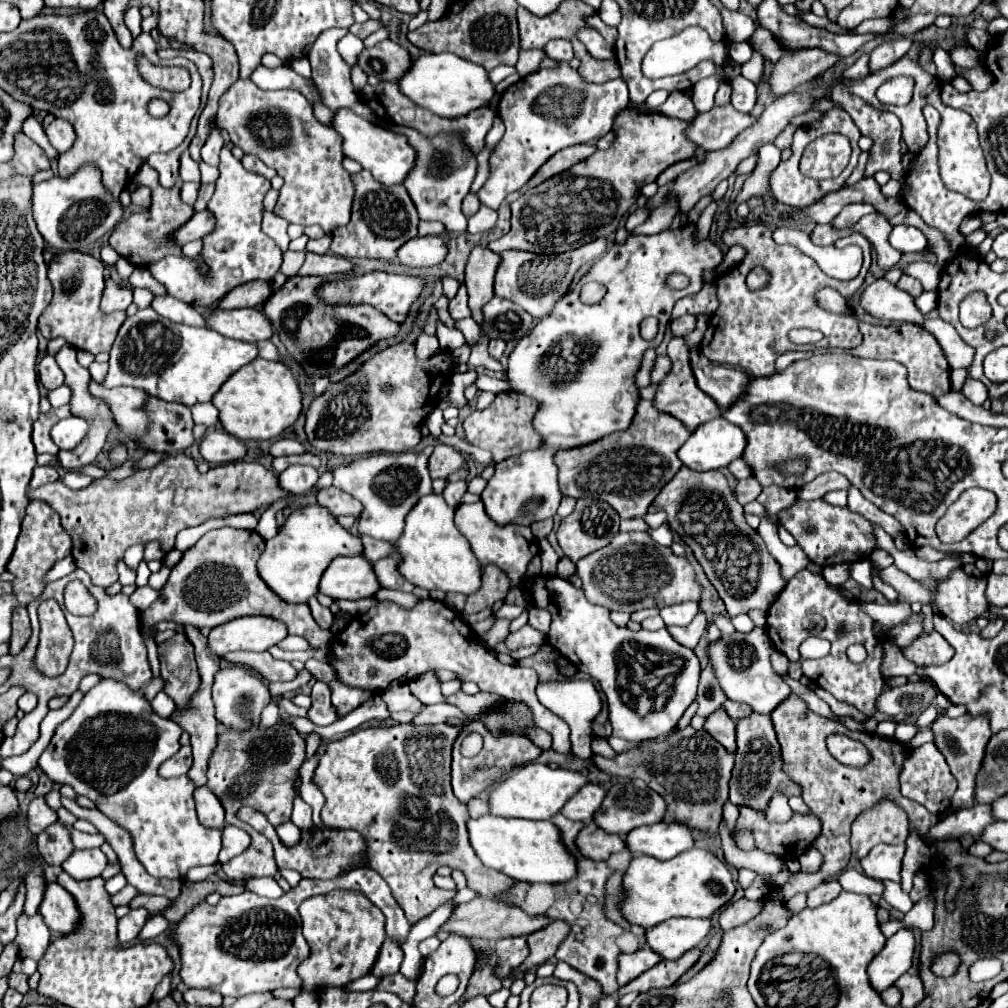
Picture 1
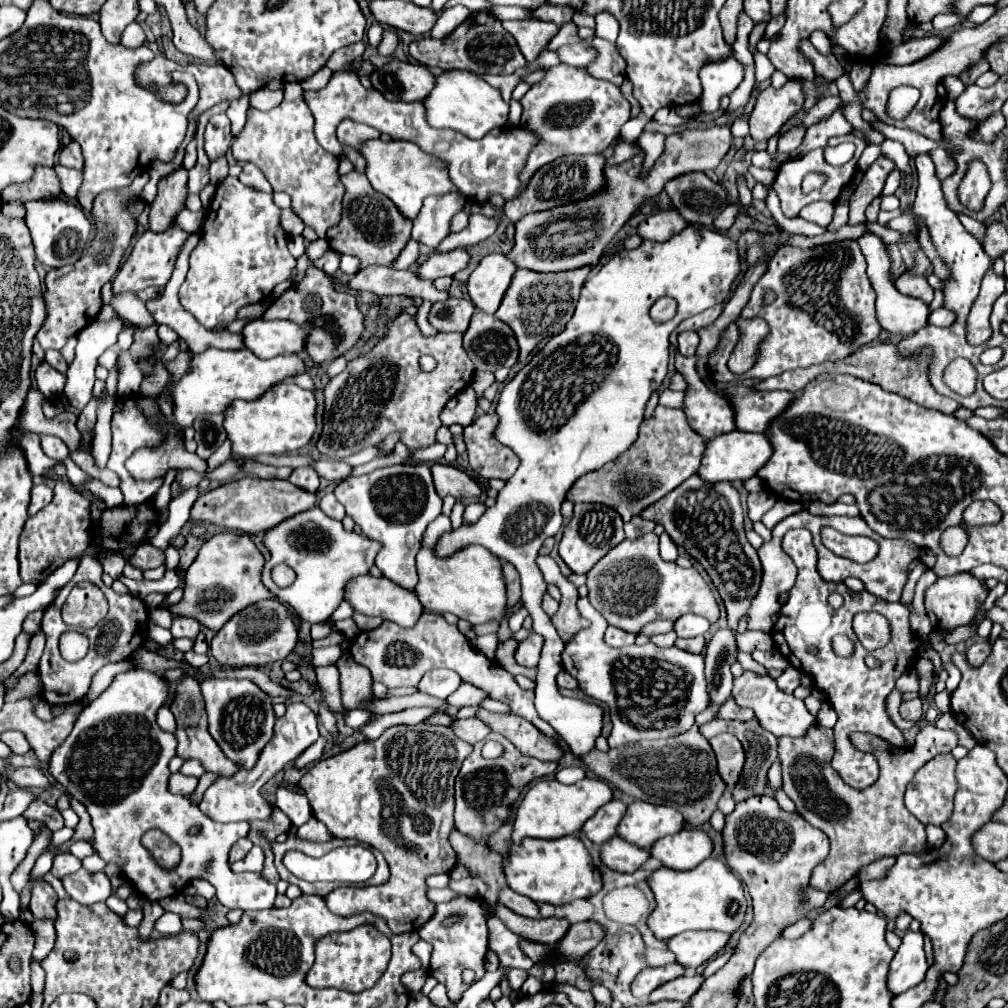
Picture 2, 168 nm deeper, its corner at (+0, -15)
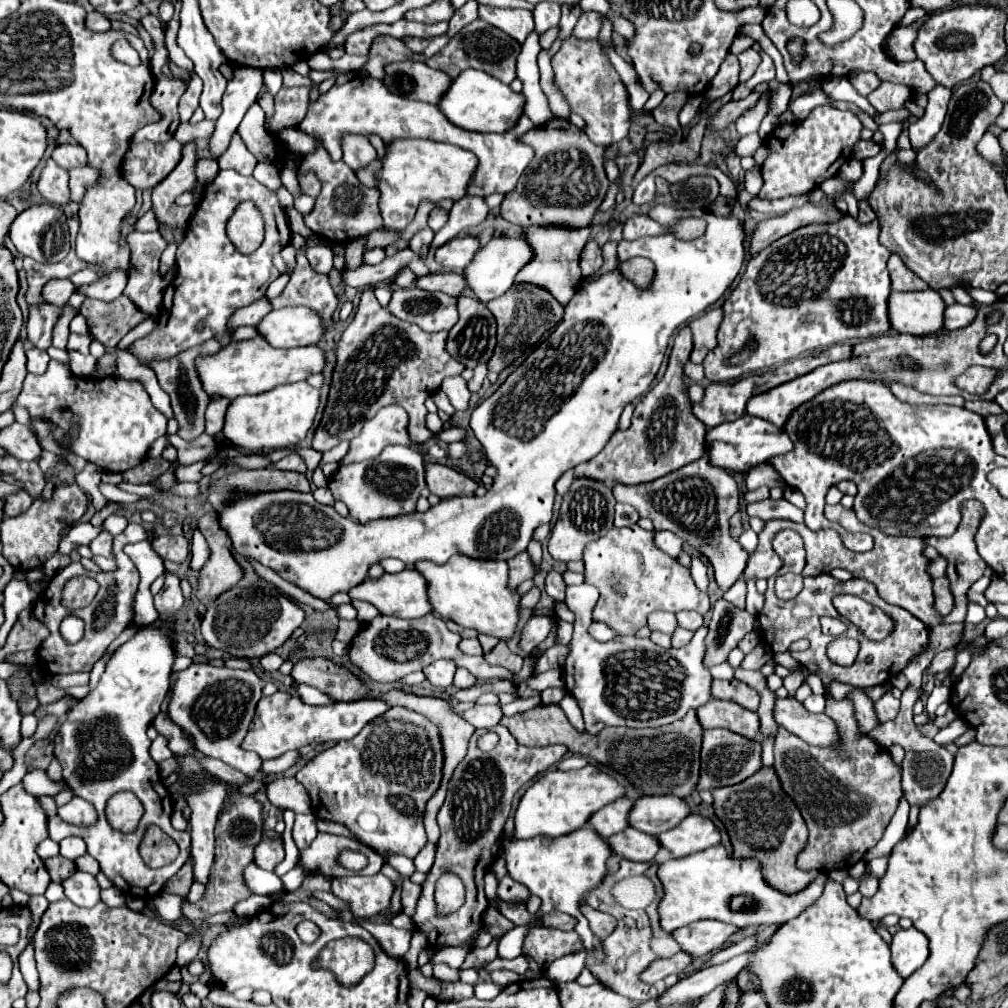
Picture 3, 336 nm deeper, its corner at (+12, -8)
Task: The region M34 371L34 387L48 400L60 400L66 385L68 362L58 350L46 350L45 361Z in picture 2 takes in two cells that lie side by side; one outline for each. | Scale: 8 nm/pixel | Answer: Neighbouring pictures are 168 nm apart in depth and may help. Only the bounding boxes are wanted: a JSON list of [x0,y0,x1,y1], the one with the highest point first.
[[45,350,68,375],[34,361,66,400]]

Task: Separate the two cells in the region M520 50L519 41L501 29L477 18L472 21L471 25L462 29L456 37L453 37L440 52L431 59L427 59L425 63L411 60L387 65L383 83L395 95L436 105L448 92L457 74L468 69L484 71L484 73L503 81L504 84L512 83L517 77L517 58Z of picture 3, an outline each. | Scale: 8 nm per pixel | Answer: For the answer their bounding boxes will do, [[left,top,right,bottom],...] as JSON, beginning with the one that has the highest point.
[[425,18,521,84],[383,60,452,105]]

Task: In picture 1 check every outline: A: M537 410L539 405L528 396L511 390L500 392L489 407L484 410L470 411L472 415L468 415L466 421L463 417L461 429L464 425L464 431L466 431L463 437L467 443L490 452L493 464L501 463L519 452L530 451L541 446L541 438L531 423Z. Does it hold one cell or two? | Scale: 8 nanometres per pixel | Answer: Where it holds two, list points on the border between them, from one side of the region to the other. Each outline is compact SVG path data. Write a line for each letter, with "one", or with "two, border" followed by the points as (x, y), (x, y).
A: one

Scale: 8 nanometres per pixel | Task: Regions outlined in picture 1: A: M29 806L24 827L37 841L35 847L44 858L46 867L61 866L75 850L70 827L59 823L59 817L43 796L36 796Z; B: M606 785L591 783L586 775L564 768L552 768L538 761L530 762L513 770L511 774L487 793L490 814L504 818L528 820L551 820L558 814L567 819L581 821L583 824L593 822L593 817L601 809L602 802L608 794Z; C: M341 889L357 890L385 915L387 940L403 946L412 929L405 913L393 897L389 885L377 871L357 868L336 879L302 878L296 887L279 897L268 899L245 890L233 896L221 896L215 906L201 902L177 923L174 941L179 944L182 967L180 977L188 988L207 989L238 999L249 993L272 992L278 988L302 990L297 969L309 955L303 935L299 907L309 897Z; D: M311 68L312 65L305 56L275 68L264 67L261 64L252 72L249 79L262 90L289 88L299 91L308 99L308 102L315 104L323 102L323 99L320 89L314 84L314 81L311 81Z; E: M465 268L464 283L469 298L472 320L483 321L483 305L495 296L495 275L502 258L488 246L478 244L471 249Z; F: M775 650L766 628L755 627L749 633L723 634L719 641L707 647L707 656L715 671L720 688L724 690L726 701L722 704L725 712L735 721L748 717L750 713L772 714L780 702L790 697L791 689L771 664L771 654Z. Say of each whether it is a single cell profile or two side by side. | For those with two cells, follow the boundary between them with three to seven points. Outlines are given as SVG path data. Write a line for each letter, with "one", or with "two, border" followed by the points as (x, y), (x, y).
A: two, border (58, 823), (52, 823), (34, 837)
B: two, border (590, 783), (585, 784), (563, 805), (560, 809), (561, 813)
C: one
D: two, border (286, 64), (302, 76), (310, 79)
E: one
F: two, border (726, 698), (746, 703), (753, 711)

